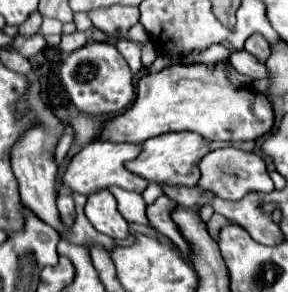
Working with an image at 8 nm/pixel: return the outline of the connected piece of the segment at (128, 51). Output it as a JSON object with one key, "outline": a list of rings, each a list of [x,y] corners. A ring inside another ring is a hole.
{"outline":[[[118,39],[116,49],[128,61],[132,73],[138,73],[142,69],[142,63],[140,63],[140,47],[136,43],[132,43],[130,39]]]}

